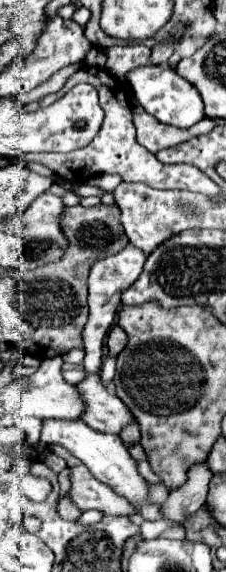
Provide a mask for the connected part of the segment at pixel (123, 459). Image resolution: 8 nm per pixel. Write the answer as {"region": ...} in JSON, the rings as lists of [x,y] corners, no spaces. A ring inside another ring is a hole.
{"region":[[[47,419],[43,423],[43,429],[41,429],[41,439],[45,443],[63,445],[65,449],[69,449],[77,459],[81,459],[89,467],[89,471],[93,473],[93,477],[97,481],[109,485],[117,495],[125,497],[133,507],[137,507],[141,511],[141,515],[147,521],[165,519],[163,517],[163,507],[149,501],[149,483],[141,477],[141,473],[137,469],[137,461],[129,455],[127,447],[121,443],[119,435],[107,435],[107,433],[93,431],[85,421],[63,421],[63,419],[55,421],[55,419]]]}

